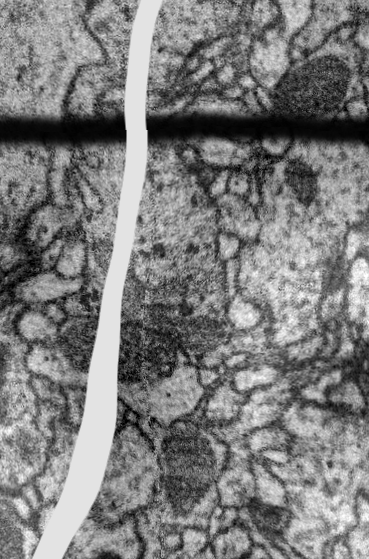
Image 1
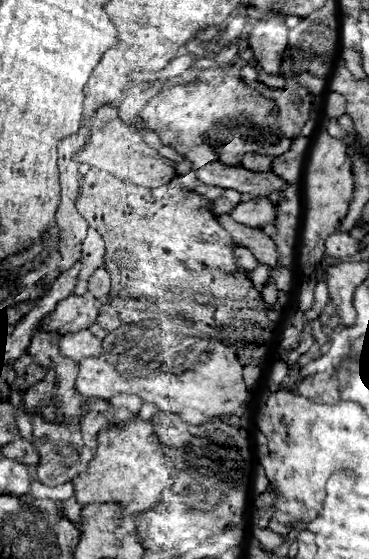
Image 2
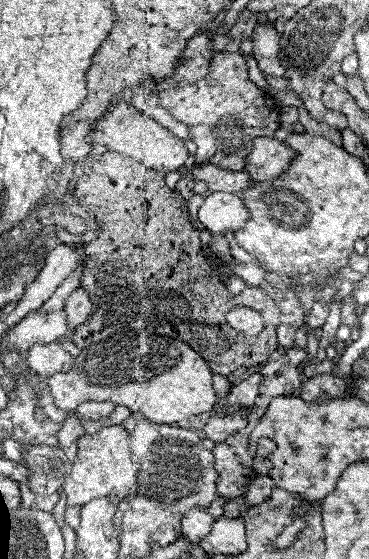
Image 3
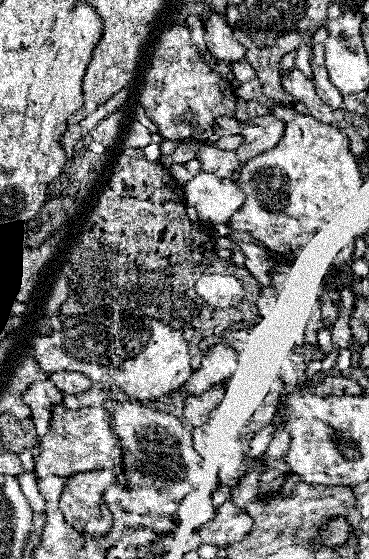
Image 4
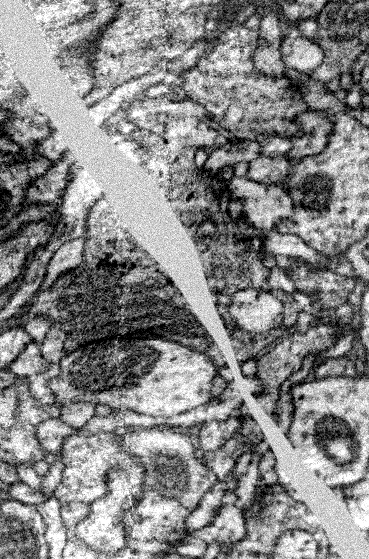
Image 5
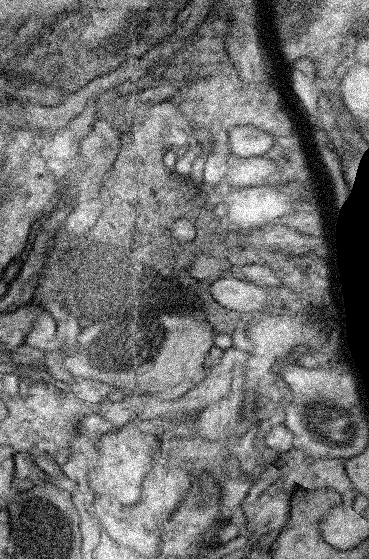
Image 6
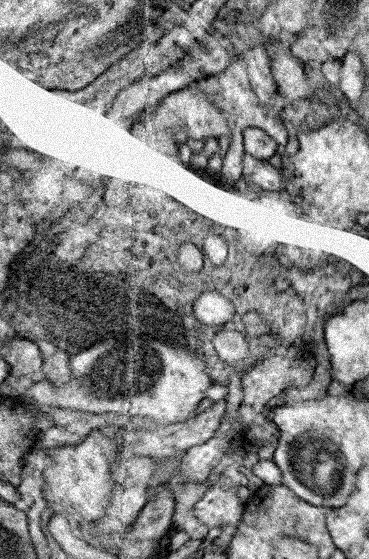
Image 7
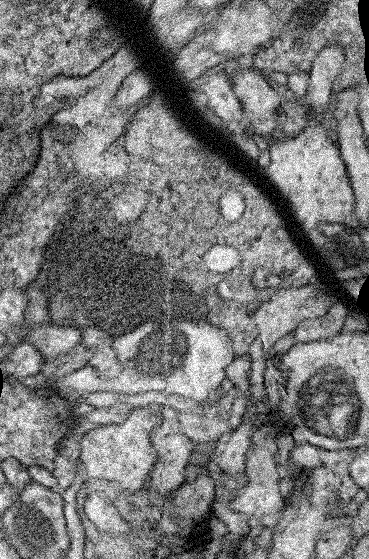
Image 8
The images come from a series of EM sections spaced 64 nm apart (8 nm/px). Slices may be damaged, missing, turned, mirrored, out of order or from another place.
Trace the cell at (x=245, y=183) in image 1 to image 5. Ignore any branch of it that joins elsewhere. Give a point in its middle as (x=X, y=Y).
(x=261, y=206)

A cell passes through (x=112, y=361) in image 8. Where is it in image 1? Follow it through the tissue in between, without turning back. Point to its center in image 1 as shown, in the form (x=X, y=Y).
(x=71, y=264)

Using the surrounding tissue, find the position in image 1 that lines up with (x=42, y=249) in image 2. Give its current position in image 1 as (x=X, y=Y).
(x=35, y=211)

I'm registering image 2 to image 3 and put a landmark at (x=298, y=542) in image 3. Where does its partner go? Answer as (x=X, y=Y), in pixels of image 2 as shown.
(x=290, y=539)

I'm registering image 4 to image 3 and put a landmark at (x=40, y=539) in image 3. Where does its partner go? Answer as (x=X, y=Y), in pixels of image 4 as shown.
(x=2, y=505)

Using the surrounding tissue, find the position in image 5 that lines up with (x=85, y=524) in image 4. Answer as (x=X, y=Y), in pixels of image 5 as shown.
(x=99, y=550)

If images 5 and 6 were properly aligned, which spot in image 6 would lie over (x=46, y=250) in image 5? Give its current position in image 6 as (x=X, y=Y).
(x=51, y=221)

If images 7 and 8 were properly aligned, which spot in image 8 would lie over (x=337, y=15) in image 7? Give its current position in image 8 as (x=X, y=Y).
(x=304, y=26)

